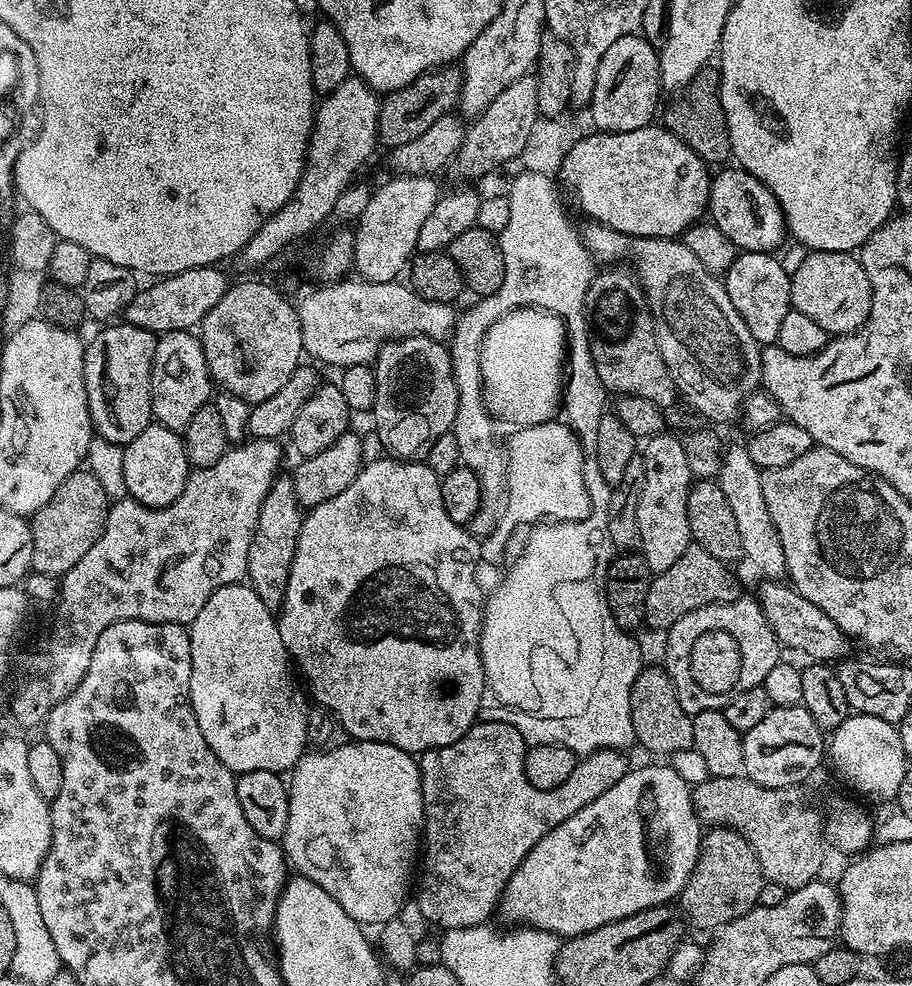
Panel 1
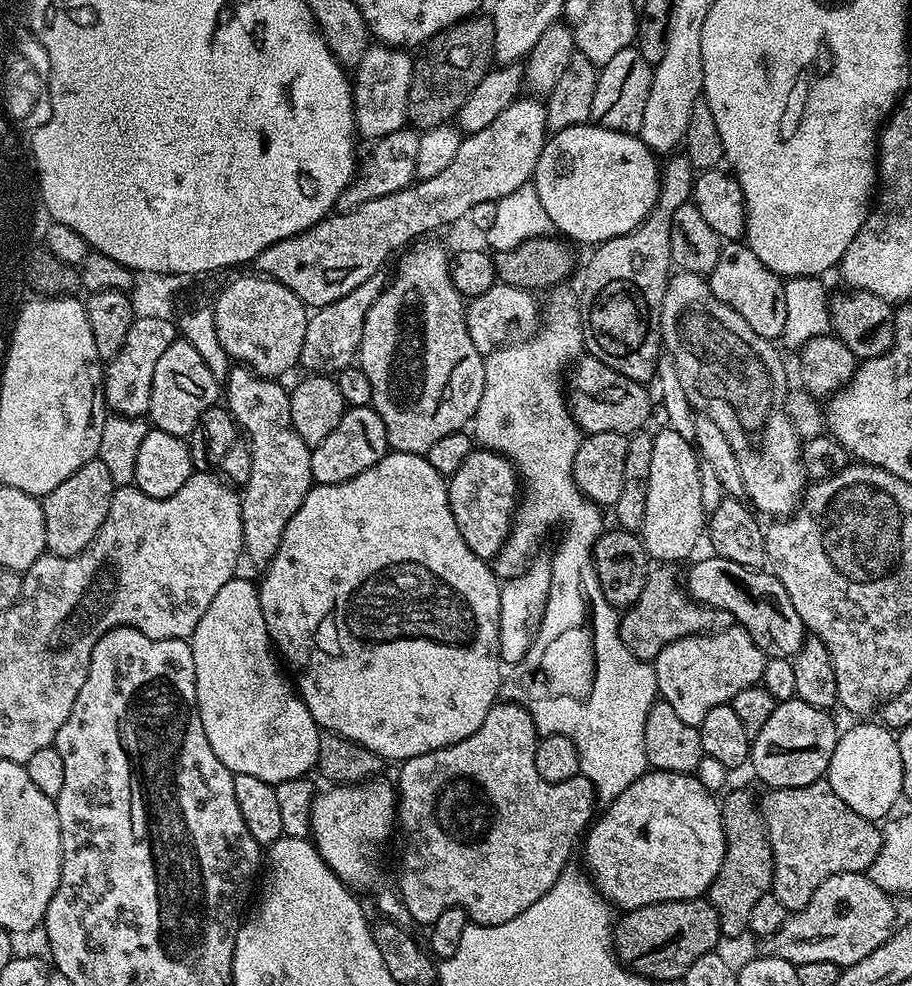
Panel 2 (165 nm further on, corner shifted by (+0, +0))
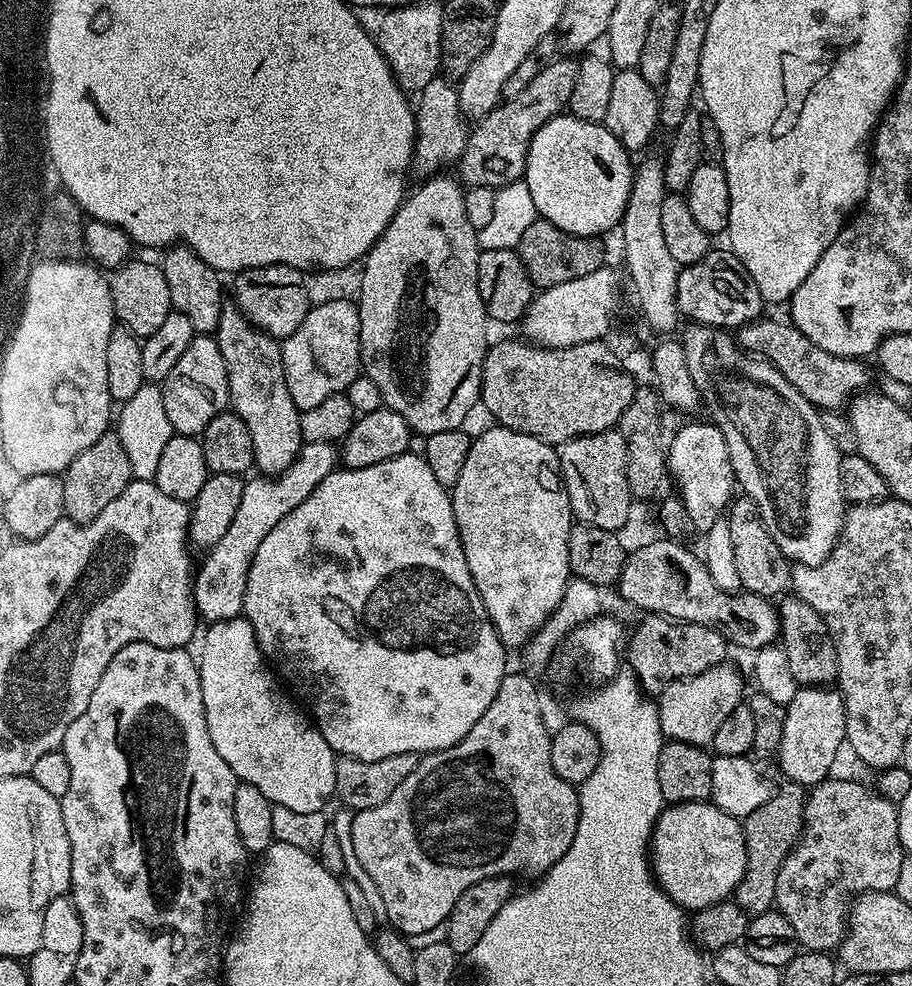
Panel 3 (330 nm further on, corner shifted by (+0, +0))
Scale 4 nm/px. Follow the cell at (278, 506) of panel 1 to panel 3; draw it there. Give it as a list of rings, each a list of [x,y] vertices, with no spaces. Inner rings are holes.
[[[232,302],[225,303],[222,318],[218,318],[214,339],[218,342],[218,350],[222,350],[222,362],[226,362],[231,411],[236,412],[238,418],[242,418],[242,422],[246,422],[246,430],[250,430],[250,442],[254,442],[255,471],[270,477],[280,476],[296,461],[300,446],[304,443],[300,429],[301,411],[294,406],[294,398],[290,398],[290,390],[286,390],[281,341],[252,325]]]

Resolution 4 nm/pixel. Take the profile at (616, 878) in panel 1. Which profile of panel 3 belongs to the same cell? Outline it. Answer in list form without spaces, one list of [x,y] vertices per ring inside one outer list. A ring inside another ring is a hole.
[[[708,800],[669,803],[652,830],[650,863],[660,891],[685,910],[709,908],[735,893],[746,872],[741,821]]]

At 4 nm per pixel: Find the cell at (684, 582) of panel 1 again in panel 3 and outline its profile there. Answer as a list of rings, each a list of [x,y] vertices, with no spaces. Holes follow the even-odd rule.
[[[651,614],[645,615],[643,619],[633,632],[631,629],[627,637],[626,664],[645,693],[658,694],[670,682],[702,674],[702,670],[723,664],[729,659],[728,641],[721,632],[710,626],[698,626],[672,620],[669,616]]]

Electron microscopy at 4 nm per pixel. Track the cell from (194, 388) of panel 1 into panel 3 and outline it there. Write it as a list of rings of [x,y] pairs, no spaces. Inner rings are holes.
[[[197,334],[190,346],[182,353],[182,358],[174,365],[174,370],[162,381],[160,389],[162,406],[166,406],[166,418],[170,418],[173,433],[178,436],[199,437],[214,422],[219,412],[229,407],[226,362],[222,362],[222,350],[211,335]]]

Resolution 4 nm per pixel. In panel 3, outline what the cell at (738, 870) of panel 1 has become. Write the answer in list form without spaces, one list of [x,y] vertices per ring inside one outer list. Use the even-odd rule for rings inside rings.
[[[791,782],[783,783],[778,785],[777,788],[775,785],[774,791],[769,795],[768,800],[758,805],[749,816],[743,817],[742,820],[744,841],[746,842],[746,872],[742,882],[738,882],[734,893],[734,902],[743,912],[748,913],[749,917],[767,912],[775,905],[778,870],[790,854],[792,847],[795,846],[796,841],[800,839],[800,831],[804,829],[805,785]]]

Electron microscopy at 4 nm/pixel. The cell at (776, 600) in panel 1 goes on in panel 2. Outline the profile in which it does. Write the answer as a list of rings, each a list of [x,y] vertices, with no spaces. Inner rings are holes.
[[[708,554],[705,560],[698,561],[689,570],[688,576],[686,572],[686,591],[697,604],[733,616],[736,619],[733,621],[750,634],[765,657],[777,656],[786,660],[796,656],[804,645],[806,629],[802,618],[798,618],[794,610],[794,602],[790,602],[786,586],[782,586],[782,582],[778,582],[771,571],[747,568],[738,562]]]

